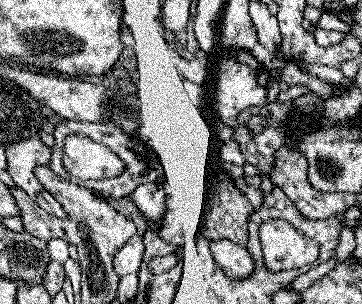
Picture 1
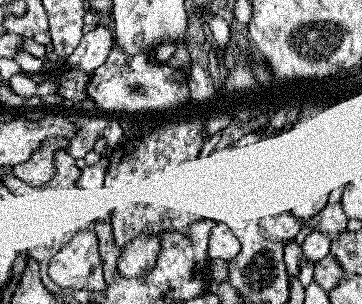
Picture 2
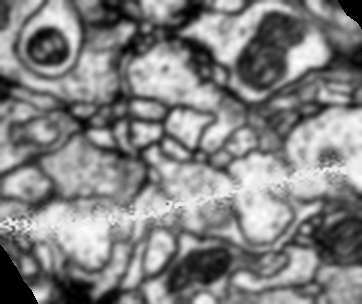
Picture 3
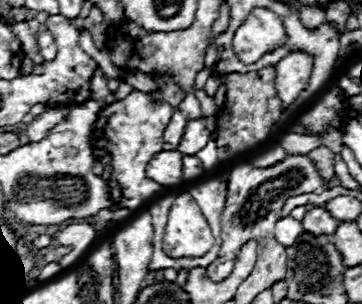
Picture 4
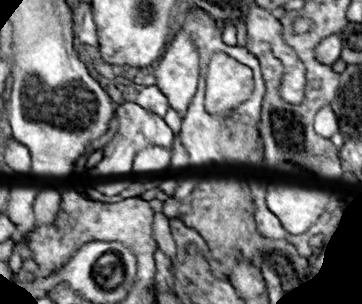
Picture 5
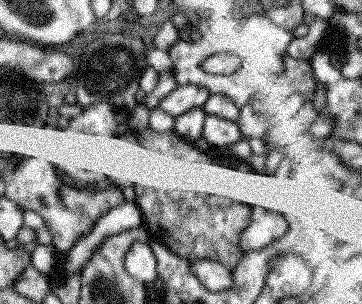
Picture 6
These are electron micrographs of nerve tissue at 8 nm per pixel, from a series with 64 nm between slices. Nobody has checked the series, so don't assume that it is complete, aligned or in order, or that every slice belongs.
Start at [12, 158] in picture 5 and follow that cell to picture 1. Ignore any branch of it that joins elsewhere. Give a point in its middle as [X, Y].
[267, 29]

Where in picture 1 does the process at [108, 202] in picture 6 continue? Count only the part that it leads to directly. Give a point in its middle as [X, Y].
[21, 156]

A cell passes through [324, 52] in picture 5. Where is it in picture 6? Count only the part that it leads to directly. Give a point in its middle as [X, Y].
[8, 215]

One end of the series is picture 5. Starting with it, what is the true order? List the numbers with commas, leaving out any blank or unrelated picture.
5, 3, 4, 1, 2, 6

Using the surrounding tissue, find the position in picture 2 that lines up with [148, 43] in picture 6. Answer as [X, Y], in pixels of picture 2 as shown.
[205, 68]

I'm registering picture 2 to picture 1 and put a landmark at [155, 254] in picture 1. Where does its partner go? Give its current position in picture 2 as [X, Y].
[198, 234]

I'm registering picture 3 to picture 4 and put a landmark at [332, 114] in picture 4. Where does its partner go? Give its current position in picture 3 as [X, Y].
[80, 275]

